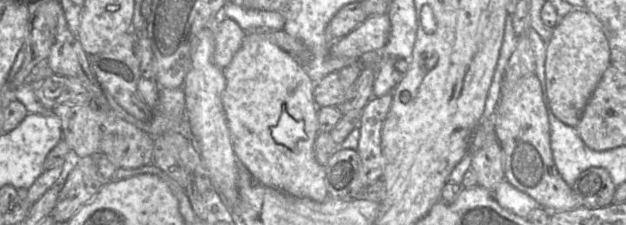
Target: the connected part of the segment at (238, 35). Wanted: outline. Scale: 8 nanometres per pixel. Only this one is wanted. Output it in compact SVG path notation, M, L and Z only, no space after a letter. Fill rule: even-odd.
M229 18L218 19L214 25L214 63L221 69L228 66L242 45L246 32Z

